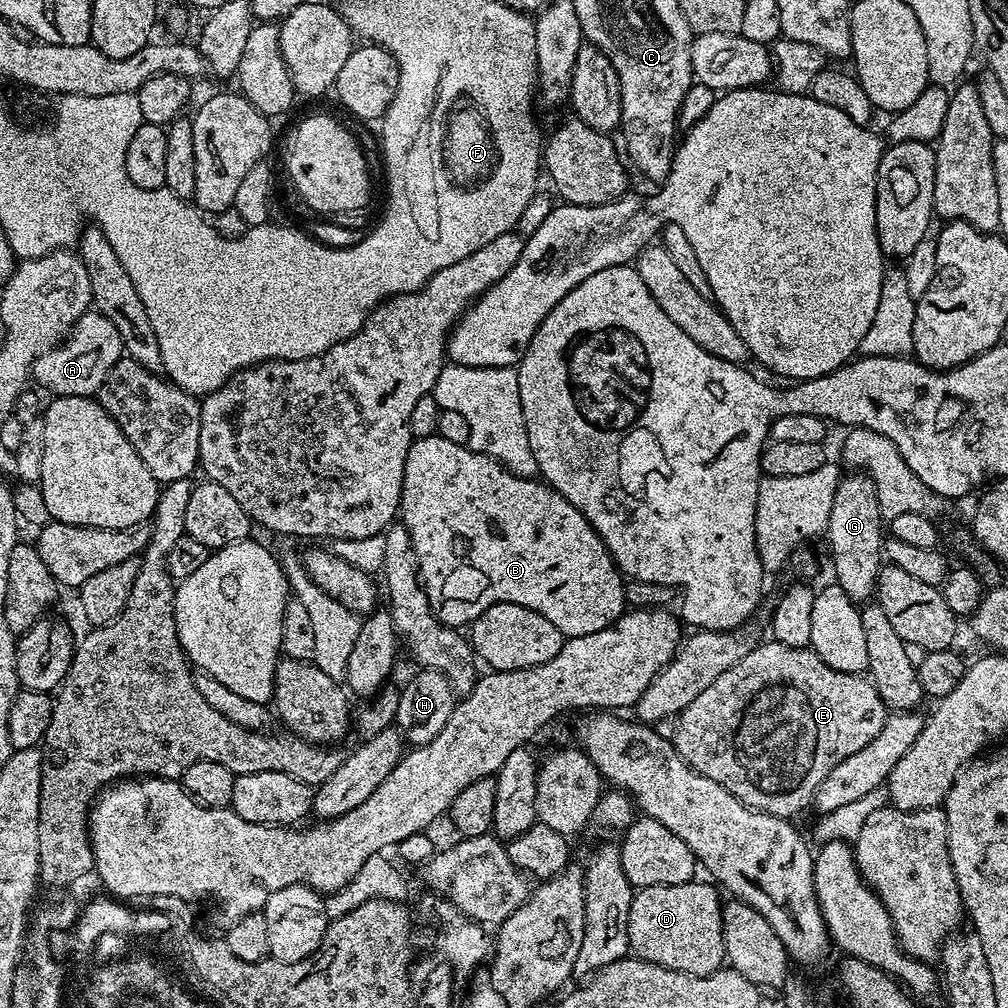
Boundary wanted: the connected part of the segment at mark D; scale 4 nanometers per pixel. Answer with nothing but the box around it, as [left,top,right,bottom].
[628,878,725,976]

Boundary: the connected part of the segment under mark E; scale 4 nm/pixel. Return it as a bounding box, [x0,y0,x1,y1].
[675,642,886,818]

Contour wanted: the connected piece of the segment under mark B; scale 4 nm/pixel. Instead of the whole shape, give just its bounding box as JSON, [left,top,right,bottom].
[398,434,626,638]

